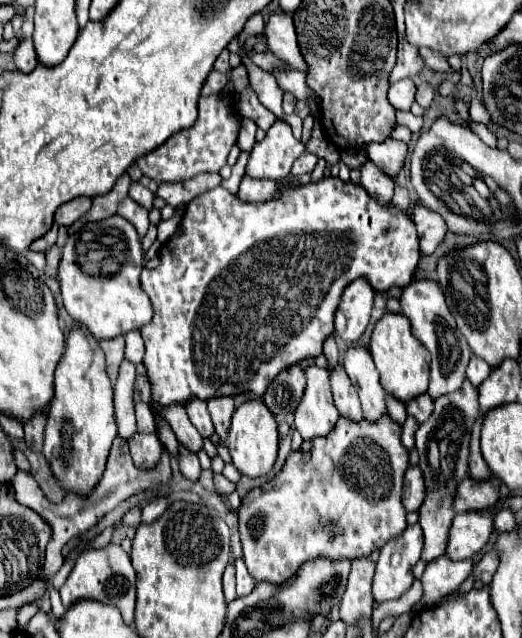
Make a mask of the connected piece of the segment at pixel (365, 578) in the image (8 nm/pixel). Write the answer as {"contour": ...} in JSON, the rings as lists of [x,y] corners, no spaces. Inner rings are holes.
{"contour":[[[367,556],[355,558],[355,562],[351,564],[347,590],[341,600],[341,620],[343,622],[371,618],[373,614],[373,596],[371,596],[373,570],[375,570],[375,562]]]}

